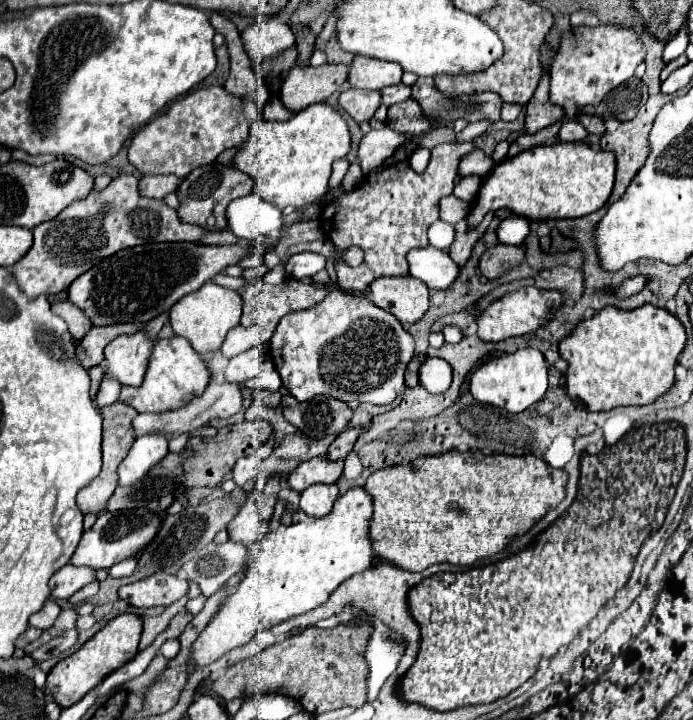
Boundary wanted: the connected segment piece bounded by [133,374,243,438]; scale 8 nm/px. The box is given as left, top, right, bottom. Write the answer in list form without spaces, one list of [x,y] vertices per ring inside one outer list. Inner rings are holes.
[[[213,374],[211,380],[207,384],[207,390],[199,396],[195,396],[195,400],[189,400],[185,406],[181,406],[179,410],[169,410],[163,414],[137,414],[137,418],[133,420],[133,428],[135,428],[135,436],[145,436],[151,432],[159,432],[165,438],[173,438],[177,434],[185,434],[191,430],[197,430],[201,426],[205,426],[207,422],[211,422],[213,418],[229,418],[233,414],[237,414],[241,410],[243,398],[241,398],[241,386],[239,384],[231,384],[231,382],[215,382]]]

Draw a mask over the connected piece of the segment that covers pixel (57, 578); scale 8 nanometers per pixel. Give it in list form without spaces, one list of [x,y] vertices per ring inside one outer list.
[[[67,564],[59,572],[55,572],[51,576],[51,580],[49,580],[51,598],[67,600],[79,588],[83,588],[85,584],[89,584],[93,580],[95,580],[95,570],[91,570],[91,568],[77,568],[73,564]]]

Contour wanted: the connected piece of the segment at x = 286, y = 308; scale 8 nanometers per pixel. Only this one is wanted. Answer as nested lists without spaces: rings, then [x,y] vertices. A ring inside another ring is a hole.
[[[285,278],[281,284],[273,286],[273,284],[267,284],[267,282],[259,282],[251,288],[247,288],[245,292],[245,304],[243,304],[243,316],[241,316],[241,326],[259,326],[263,331],[263,336],[266,341],[269,341],[279,324],[279,320],[289,314],[289,312],[295,312],[295,310],[305,310],[305,308],[311,308],[315,304],[319,304],[319,300],[323,300],[325,296],[325,290],[323,288],[315,288],[311,284],[303,284],[295,278]]]

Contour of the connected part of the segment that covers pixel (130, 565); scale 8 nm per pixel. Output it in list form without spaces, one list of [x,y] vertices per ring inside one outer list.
[[[131,556],[129,560],[121,560],[119,564],[115,564],[115,566],[109,570],[109,574],[111,574],[113,578],[131,576],[131,574],[133,574],[133,570],[135,570],[135,566],[137,566],[137,556]]]

